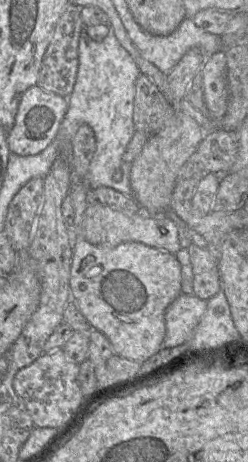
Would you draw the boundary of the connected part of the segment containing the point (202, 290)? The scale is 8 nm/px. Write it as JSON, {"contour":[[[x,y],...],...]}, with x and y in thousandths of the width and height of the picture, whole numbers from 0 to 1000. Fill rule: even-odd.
{"contour":[[[770,528],[754,541],[778,582],[782,639],[843,649],[891,628],[875,563],[831,537]]]}

